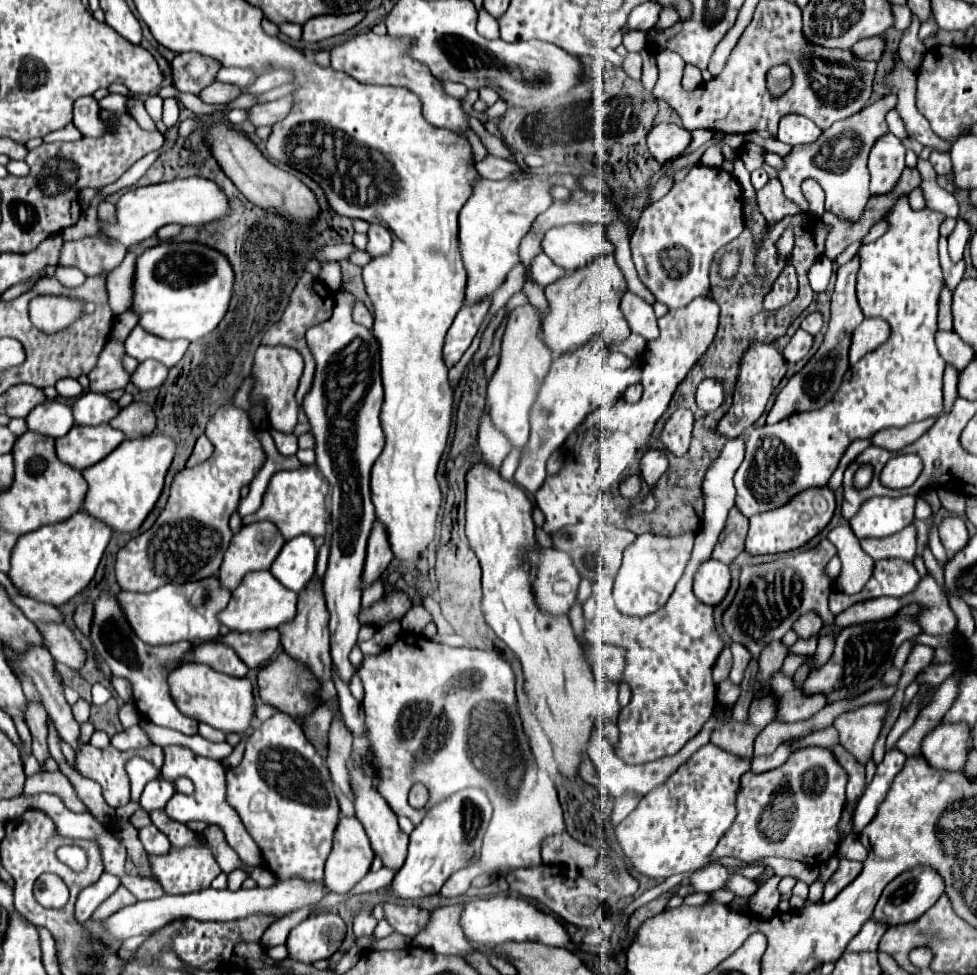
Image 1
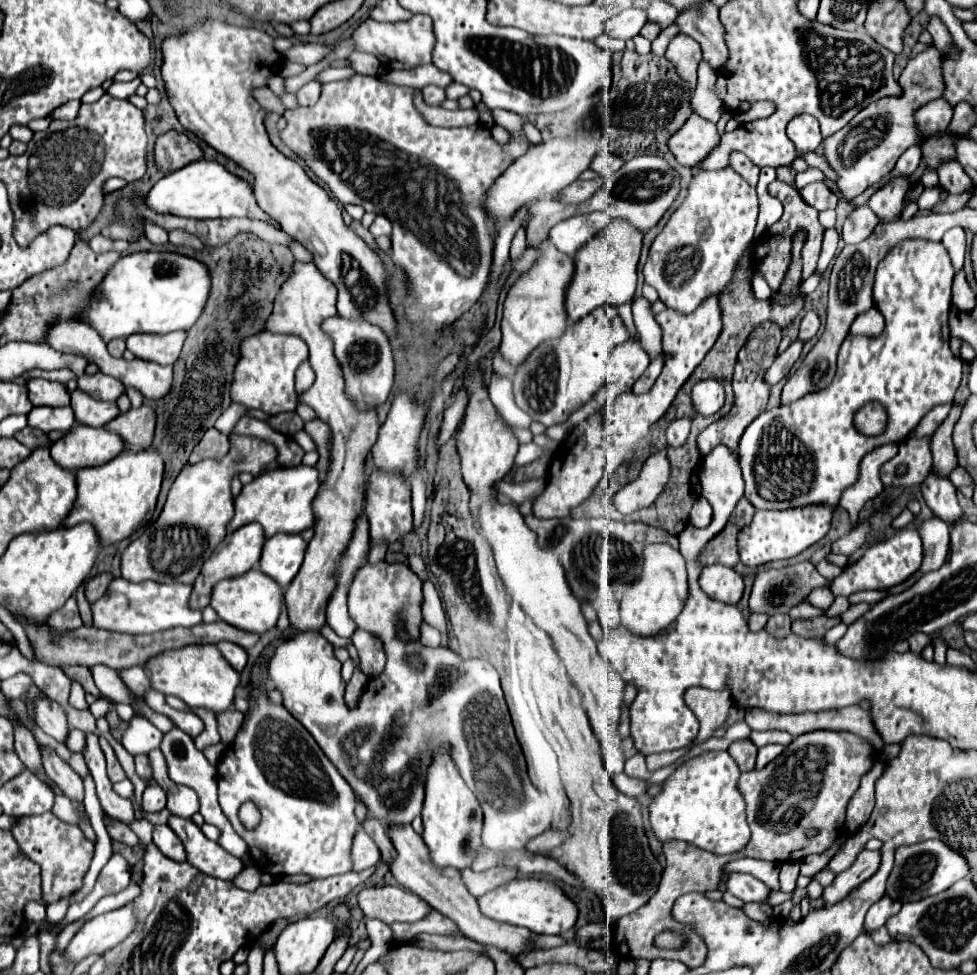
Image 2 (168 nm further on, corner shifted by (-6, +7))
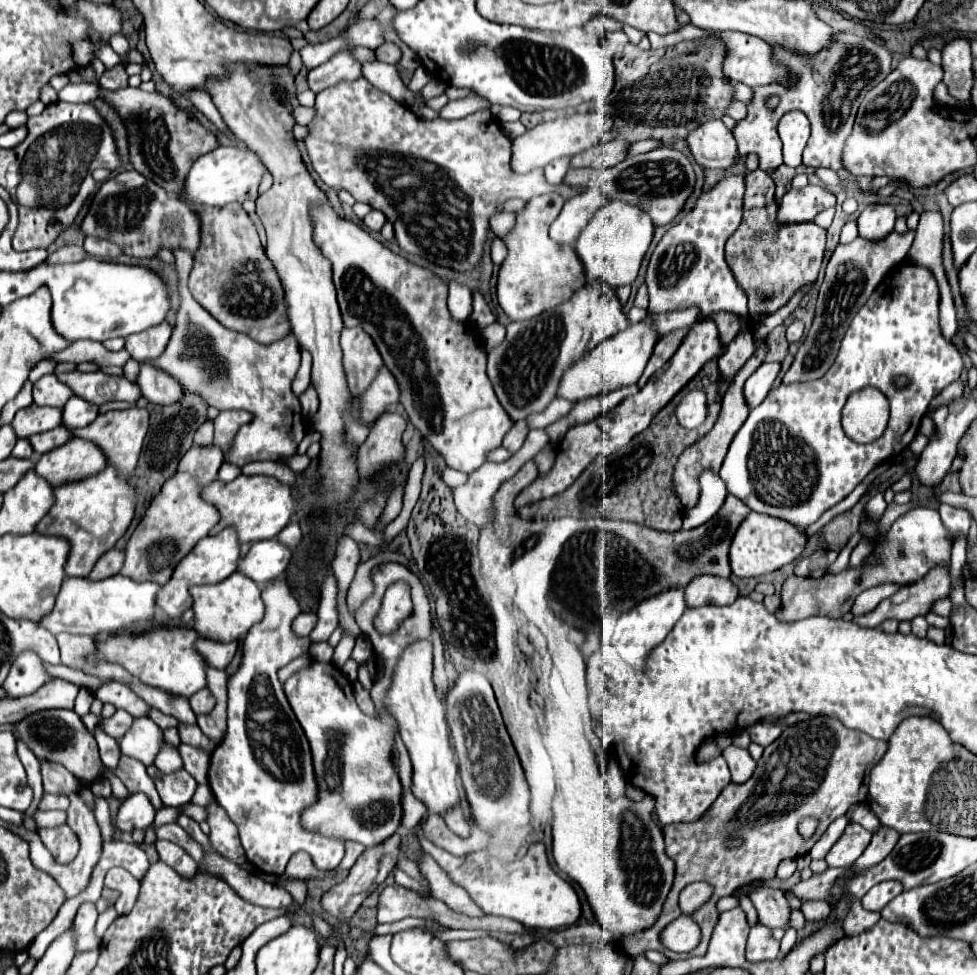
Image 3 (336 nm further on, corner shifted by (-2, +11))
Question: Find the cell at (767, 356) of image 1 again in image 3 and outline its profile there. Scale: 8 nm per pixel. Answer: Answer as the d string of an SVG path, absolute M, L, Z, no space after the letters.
M759 340L755 342L757 344L757 356L753 356L753 360L749 360L749 364L745 364L745 368L741 368L741 374L737 374L737 380L733 380L733 388L729 388L729 392L723 396L723 402L721 402L721 412L719 412L719 418L715 422L715 426L711 428L711 432L705 434L705 438L697 444L693 444L693 448L687 448L677 464L675 464L675 470L673 470L673 488L675 488L675 496L679 498L681 506L685 510L693 508L699 500L699 476L701 472L705 470L711 470L711 472L719 472L721 468L721 462L727 454L727 448L733 440L733 436L737 434L737 430L741 428L741 424L747 420L747 414L749 414L749 408L745 404L745 398L743 398L743 384L745 380L763 364L763 358L765 358L765 352L767 352L767 342L765 340Z

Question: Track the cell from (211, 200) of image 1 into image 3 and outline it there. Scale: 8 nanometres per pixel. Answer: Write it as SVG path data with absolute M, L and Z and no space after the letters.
M245 144L219 146L213 152L209 152L193 162L183 194L191 202L201 202L201 204L209 204L209 206L225 206L235 200L237 202L255 200L257 188L259 188L265 172L267 172L267 168L259 160L259 156L253 150L249 150Z

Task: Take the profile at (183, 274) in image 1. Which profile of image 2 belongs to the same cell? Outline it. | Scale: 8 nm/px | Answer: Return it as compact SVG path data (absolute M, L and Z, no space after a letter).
M133 252L123 256L115 266L113 272L103 280L91 310L83 316L85 322L95 328L105 342L113 338L127 338L137 332L147 334L169 334L175 330L189 330L195 326L195 322L201 318L205 304L209 300L211 292L211 272L207 264L183 256L179 252Z

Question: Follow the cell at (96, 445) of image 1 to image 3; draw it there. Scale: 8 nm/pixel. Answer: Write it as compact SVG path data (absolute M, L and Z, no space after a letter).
M73 438L67 444L43 454L35 466L35 472L55 488L85 480L87 476L101 472L105 466L105 454L99 446L83 438Z

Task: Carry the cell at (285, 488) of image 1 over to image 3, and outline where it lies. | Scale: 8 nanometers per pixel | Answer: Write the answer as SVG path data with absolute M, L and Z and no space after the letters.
M241 474L229 484L215 480L201 490L201 498L205 502L213 504L221 516L219 524L211 530L211 534L217 534L219 530L233 526L237 530L239 544L275 538L289 524L289 520L295 512L291 488L287 484L281 484L275 478L269 478L269 476L243 476Z

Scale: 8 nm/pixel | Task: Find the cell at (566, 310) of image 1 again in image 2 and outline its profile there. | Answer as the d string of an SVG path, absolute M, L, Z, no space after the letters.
M611 220L609 226L599 232L581 252L577 252L575 260L575 272L573 278L565 290L565 312L569 318L569 324L579 322L587 314L591 314L595 308L611 304L621 306L633 300L635 286L637 286L637 262L641 254L641 240L643 234L635 230L625 220Z

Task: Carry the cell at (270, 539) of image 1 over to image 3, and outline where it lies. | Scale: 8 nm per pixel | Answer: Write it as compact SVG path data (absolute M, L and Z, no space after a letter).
M225 528L215 536L207 536L197 542L197 546L177 564L173 570L171 578L161 586L157 592L157 606L169 616L169 618L179 618L187 608L191 608L193 600L189 596L189 588L195 584L217 584L231 576L237 570L237 560L239 560L239 542L237 534L233 528Z

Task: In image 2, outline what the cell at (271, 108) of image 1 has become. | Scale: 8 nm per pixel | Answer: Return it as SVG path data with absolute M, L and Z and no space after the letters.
M315 80L307 82L301 90L295 92L299 106L313 106L319 100L319 94L321 94L321 84Z

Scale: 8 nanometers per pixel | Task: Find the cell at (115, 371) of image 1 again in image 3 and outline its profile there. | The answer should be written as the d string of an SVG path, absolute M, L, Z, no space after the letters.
M63 372L57 378L67 384L73 394L81 396L91 404L105 404L111 400L125 400L135 404L141 398L141 390L137 384L129 382L125 376L109 376L105 372Z

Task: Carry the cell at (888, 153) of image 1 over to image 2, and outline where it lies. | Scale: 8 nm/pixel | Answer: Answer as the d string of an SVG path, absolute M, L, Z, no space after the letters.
M897 176L881 186L869 200L869 208L879 216L881 222L893 222L899 218L903 208L903 198L911 188L909 176Z

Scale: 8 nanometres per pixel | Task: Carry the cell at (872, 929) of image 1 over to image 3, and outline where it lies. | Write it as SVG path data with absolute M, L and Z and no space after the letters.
M887 880L887 882L879 882L877 886L873 886L863 898L861 904L865 910L873 910L873 912L881 912L883 906L887 906L897 894L903 892L903 884L897 880Z

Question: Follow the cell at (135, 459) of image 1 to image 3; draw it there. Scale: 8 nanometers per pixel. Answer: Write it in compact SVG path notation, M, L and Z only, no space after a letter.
M107 466L93 478L57 486L53 490L55 504L37 524L37 532L45 536L67 538L71 550L65 562L67 576L89 576L95 562L115 546L125 534L135 512L135 490L129 482L117 478L113 466Z

